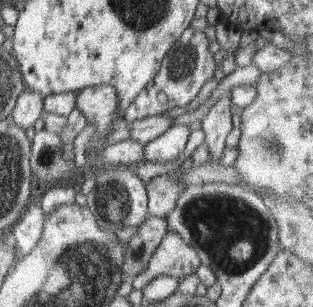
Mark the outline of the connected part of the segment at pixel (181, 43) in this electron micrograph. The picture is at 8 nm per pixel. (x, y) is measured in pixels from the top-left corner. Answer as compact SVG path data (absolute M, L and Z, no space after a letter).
M191 27L185 29L162 60L157 75L147 83L125 111L125 124L145 117L161 115L175 106L179 108L187 106L198 95L207 80L214 77L216 67L213 52L211 52L212 47L205 33Z

